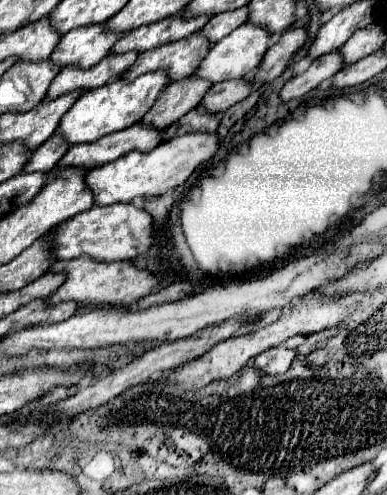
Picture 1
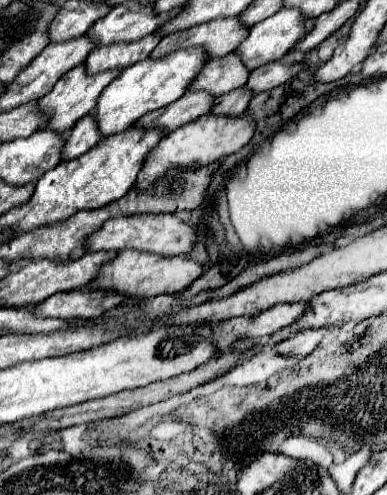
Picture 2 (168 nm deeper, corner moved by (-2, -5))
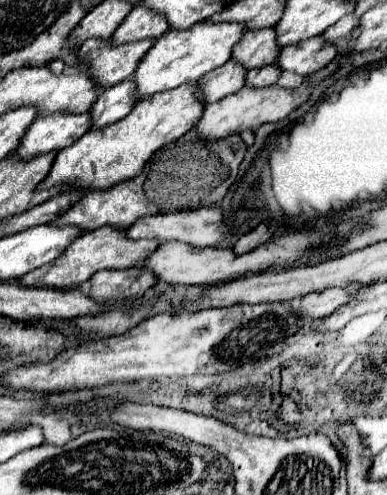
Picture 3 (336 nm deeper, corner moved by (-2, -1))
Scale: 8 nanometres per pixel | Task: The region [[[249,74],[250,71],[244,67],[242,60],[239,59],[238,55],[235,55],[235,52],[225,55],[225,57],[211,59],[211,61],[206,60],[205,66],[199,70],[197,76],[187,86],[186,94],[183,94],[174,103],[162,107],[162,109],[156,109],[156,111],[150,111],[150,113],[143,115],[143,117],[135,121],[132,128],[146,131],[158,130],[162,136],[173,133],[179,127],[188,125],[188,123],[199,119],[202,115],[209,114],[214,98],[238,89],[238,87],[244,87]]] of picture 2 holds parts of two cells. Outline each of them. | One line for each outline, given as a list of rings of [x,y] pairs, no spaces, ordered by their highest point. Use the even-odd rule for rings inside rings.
[[[231,52],[225,57],[206,60],[205,66],[191,80],[186,92],[203,91],[217,98],[238,87],[244,87],[249,74],[250,71],[244,67],[238,55]]]
[[[186,92],[174,103],[143,115],[135,121],[132,128],[146,131],[158,130],[162,136],[168,135],[179,127],[199,119],[202,115],[209,114],[213,103],[213,96],[206,92]]]

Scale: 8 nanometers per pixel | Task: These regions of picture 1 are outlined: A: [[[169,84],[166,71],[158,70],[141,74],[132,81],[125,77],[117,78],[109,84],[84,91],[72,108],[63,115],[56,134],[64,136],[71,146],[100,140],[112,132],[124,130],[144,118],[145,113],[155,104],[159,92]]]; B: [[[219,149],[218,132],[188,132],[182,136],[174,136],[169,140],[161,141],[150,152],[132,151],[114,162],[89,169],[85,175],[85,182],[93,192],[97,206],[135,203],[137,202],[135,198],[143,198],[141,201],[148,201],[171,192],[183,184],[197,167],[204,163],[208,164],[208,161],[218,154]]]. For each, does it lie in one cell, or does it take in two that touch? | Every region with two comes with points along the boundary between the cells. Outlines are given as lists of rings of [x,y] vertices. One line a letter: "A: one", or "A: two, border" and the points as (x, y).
A: one
B: one

